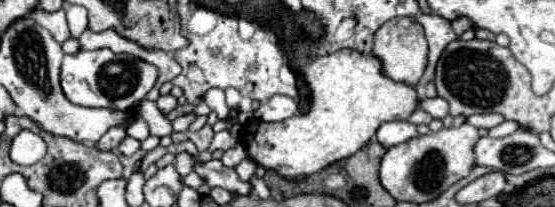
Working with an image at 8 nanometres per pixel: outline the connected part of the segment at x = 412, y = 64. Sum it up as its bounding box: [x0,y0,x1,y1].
[373,17,429,85]

